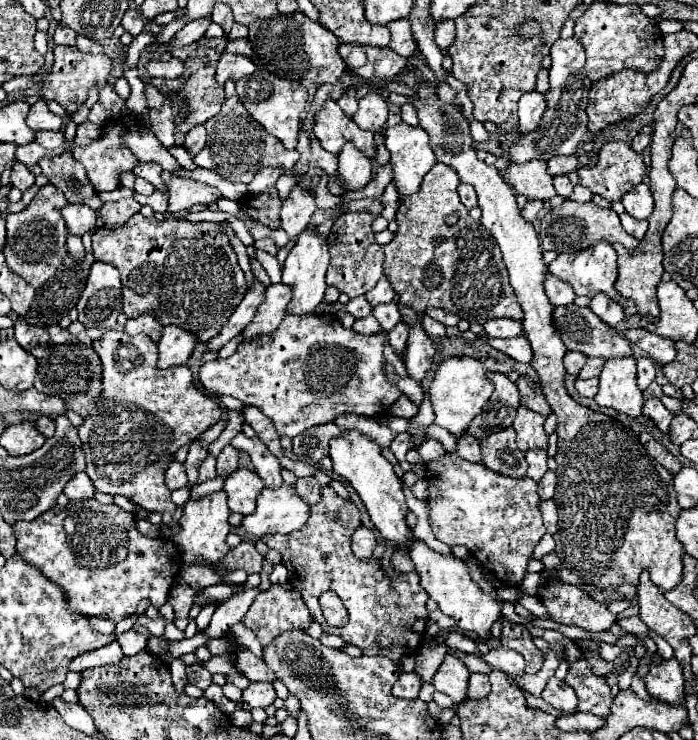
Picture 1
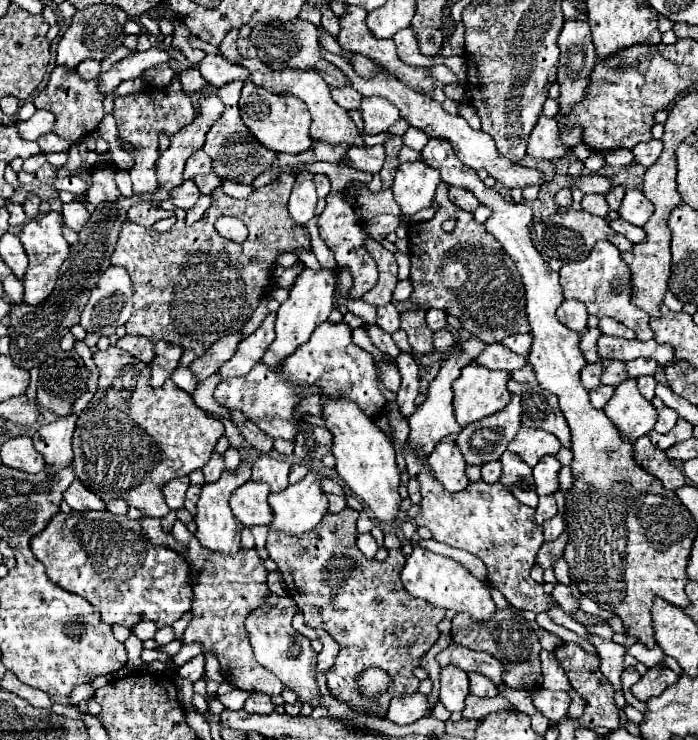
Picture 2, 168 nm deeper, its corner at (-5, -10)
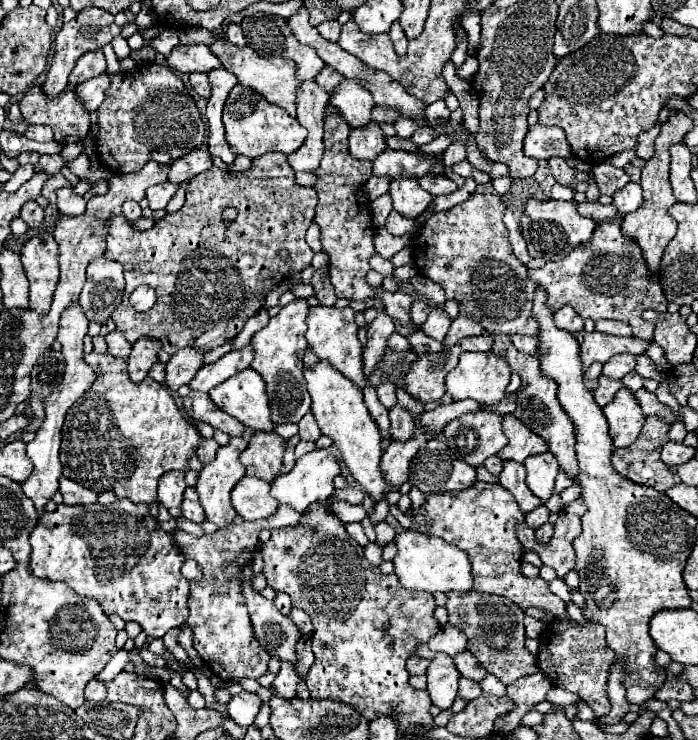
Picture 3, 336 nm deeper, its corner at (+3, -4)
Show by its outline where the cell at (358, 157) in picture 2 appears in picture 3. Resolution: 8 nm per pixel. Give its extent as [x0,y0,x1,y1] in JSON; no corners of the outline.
[350,124,386,160]

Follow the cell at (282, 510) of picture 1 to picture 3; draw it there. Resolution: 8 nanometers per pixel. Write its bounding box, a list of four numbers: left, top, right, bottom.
[272,448,340,512]

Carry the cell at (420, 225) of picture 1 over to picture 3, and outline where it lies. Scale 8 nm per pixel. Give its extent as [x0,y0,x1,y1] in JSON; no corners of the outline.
[412,194,540,336]

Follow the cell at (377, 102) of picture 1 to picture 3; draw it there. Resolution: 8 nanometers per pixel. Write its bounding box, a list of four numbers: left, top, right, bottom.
[330,80,374,126]

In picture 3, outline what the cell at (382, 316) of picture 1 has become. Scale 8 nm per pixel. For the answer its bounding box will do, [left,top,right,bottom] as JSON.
[408,330,444,354]

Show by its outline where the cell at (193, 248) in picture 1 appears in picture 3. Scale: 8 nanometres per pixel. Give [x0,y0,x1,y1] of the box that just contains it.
[106,152,318,364]

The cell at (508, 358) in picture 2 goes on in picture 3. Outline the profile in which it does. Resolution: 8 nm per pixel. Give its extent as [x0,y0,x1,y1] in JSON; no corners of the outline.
[404,334,492,404]

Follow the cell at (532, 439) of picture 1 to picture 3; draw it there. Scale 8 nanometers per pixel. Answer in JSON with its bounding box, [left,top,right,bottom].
[496,414,548,462]

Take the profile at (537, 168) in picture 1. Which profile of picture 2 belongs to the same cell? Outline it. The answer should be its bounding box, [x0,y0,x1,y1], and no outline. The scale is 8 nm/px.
[322,50,548,188]

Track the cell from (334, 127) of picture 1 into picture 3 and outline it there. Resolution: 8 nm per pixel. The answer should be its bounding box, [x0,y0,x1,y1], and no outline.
[210,40,300,116]

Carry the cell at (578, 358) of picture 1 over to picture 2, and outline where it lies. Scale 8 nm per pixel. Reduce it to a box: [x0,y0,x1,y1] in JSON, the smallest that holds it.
[580,364,604,390]

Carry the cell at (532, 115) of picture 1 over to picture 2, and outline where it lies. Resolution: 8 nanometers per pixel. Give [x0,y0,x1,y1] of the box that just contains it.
[528,116,568,160]

